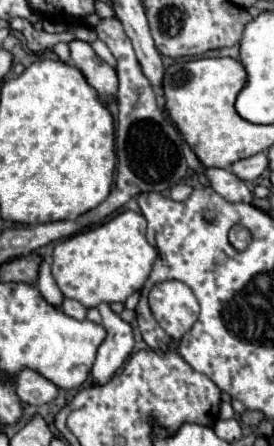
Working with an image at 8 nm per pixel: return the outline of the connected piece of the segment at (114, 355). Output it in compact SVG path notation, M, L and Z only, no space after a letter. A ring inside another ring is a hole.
M108 303L98 305L98 311L104 319L102 325L108 335L104 343L98 347L98 355L92 367L92 379L94 385L106 385L132 353L134 333L126 321L122 321L116 313L110 311Z

